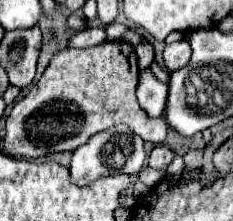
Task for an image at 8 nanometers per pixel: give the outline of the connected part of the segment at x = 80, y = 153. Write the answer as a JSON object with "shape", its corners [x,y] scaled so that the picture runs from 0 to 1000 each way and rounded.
{"shape":[[[498,570],[464,579],[446,597],[403,606],[369,652],[335,661],[309,688],[309,733],[300,733],[300,814],[326,824],[335,842],[369,842],[403,824],[429,796],[472,796],[472,787],[592,787],[609,769],[609,742],[627,724],[618,688],[618,633],[575,606],[541,570]]]}

